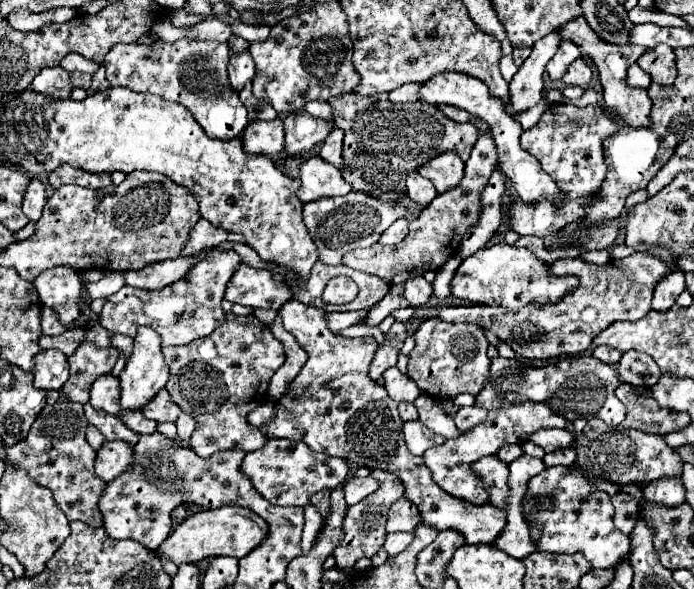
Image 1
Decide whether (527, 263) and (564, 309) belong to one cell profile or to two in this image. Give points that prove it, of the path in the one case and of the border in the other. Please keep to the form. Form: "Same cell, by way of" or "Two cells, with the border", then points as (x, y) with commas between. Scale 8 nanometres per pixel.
Two cells, with the border (526, 306), (527, 304), (543, 305), (555, 303), (563, 297), (563, 294), (575, 289), (579, 283)

